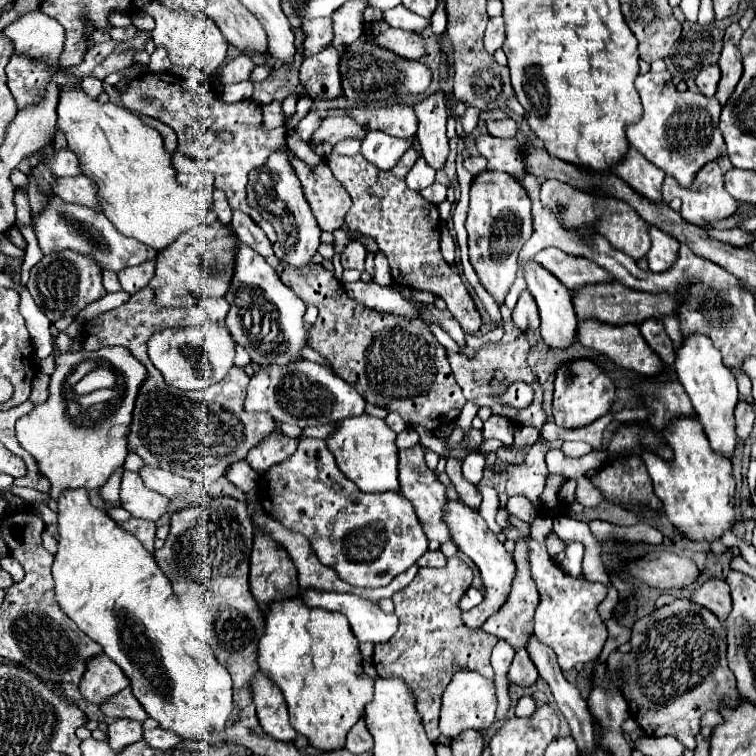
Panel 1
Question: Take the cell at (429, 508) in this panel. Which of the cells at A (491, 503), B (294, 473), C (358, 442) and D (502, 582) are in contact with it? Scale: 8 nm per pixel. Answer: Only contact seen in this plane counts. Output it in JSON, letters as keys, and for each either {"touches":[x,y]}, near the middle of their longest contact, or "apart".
{"A":"apart","B":{"touches":[415,513]},"C":{"touches":[396,470]},"D":{"touches":[443,519]}}

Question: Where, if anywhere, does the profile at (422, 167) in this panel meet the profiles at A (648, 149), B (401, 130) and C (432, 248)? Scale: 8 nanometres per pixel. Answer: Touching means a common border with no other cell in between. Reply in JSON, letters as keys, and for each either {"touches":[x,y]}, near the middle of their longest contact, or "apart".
{"A":"apart","B":"apart","C":{"touches":[405,181]}}

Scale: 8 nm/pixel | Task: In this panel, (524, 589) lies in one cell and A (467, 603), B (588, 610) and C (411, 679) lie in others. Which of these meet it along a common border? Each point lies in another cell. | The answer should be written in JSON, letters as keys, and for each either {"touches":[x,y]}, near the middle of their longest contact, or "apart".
{"A":"apart","B":{"touches":[535,585]},"C":{"touches":[489,633]}}

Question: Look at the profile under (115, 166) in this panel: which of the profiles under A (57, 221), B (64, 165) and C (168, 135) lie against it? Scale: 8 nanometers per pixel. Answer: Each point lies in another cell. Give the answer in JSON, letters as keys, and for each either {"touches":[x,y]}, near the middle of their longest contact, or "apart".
{"A":{"touches":[128,236]},"B":{"touches":[77,158]},"C":{"touches":[162,142]}}

